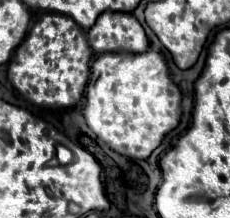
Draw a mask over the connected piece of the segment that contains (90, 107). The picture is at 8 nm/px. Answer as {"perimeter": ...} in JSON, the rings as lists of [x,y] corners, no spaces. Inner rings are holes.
{"perimeter":[[[147,51],[141,55],[131,53],[103,53],[97,55],[91,67],[91,77],[87,83],[87,103],[83,109],[87,125],[95,131],[95,135],[109,145],[115,153],[125,155],[129,159],[147,159],[163,141],[163,137],[173,131],[181,121],[181,91],[171,81],[167,65],[163,57],[155,51]]]}

